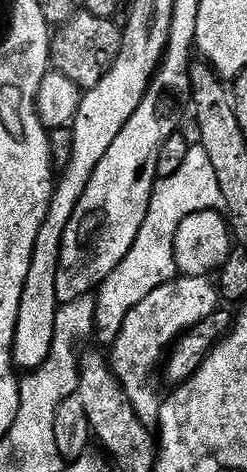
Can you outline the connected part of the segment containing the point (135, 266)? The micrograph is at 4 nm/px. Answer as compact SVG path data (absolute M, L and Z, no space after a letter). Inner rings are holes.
M193 146L165 180L160 178L153 183L150 206L146 210L146 222L142 222L142 230L138 230L134 246L130 246L126 258L122 258L116 269L100 283L95 293L95 339L100 339L105 346L111 346L118 338L126 314L151 291L178 276L172 243L182 218L190 218L190 214L199 212L220 210L223 207L222 186L218 186L218 174L214 174L214 165L204 148Z

